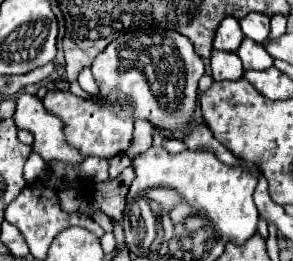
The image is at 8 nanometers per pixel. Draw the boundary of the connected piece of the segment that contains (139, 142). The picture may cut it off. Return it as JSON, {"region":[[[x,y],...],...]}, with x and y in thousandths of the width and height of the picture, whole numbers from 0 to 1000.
{"region":[[[468,460],[461,467],[461,498],[454,498],[447,559],[433,567],[427,590],[440,605],[461,605],[461,598],[488,590],[515,559],[515,506],[522,506],[522,483],[502,460]]]}

